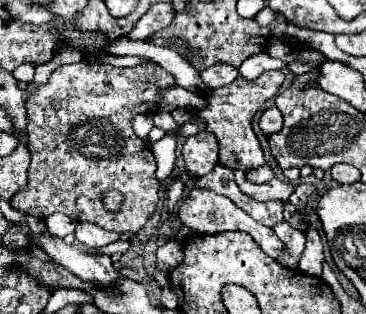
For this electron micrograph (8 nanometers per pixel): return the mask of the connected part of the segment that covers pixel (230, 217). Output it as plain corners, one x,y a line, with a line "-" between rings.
192,189
190,195
184,199
184,203
180,205
178,217
182,221
182,225
198,231
198,233
220,233
220,231
246,231
254,237
256,243
260,243
262,251
266,255
270,255
272,259
278,259
282,253
286,253
286,245
276,237
276,233
270,227
264,227
262,223
254,221
248,213
244,213
242,209
238,209
228,197
206,191
206,189

